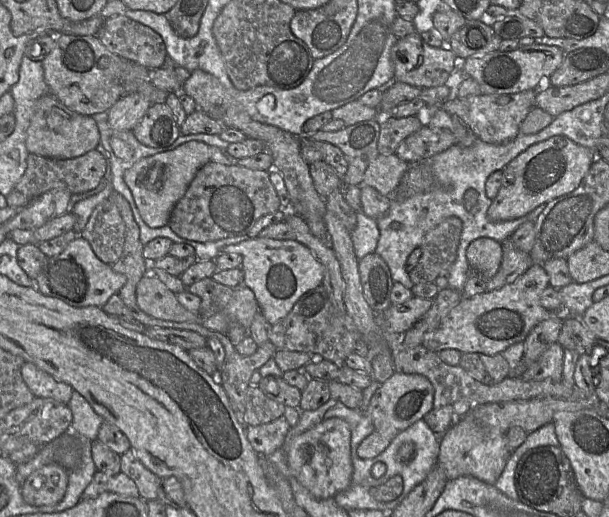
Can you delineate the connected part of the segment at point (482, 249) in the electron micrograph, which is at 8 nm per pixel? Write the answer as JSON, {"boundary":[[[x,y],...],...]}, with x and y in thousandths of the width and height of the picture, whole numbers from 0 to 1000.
{"boundary":[[[785,460],[775,466],[765,485],[775,526],[800,544],[818,526],[824,491],[823,470],[806,460]]]}

